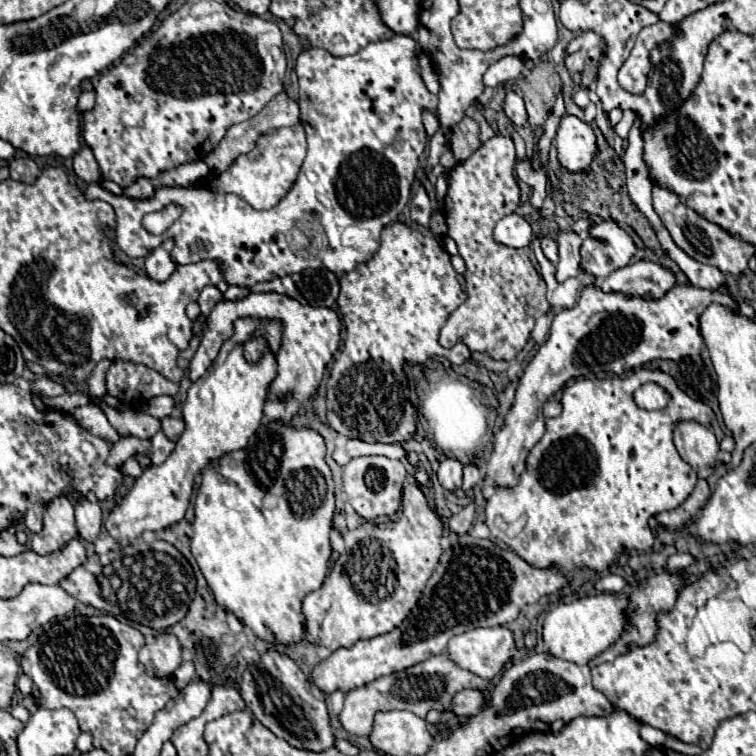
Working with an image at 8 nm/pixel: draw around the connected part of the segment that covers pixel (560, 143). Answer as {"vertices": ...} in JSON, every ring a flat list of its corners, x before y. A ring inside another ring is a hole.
{"vertices":[[575,115,561,117,555,145,557,161,569,173,587,173,599,151,593,127]]}

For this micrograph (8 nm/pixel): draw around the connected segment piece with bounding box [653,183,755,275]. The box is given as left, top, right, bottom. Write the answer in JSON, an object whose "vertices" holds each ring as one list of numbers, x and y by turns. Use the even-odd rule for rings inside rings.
{"vertices":[[653,183,653,207,655,207,655,213,659,215,661,223,669,231,671,239,675,241,675,245,681,247,691,259,705,263,705,265,713,265,721,273,731,273,731,275,741,275,747,269,747,261,749,261,749,257,753,257,755,247,747,241,743,241,741,237,727,233,723,227,707,221,699,213,695,213,691,207,681,203,681,199,671,189,667,189,659,183]]}

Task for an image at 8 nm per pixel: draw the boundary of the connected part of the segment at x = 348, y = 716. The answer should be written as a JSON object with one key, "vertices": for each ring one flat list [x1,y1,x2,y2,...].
{"vertices":[[435,655,421,663,411,665,409,669,397,671,389,677,379,677,363,687,357,687,345,695,343,709,339,713,339,721,343,729,351,735,367,737,369,729,373,725,373,715,377,711,391,711,391,709,407,709,415,713,417,717,425,719,429,709,437,709,445,713,445,705,449,705,449,697,453,693,459,693,463,689,489,689,489,681,477,677,475,673,469,673,467,669,461,669,459,665,453,665,449,657]]}

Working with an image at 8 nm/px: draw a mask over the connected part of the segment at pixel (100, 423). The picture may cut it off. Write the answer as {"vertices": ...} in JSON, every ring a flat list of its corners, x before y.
{"vertices":[[77,407,71,417,75,419,75,423,79,427,87,429,95,437,101,437,101,439,107,439,107,441,117,441,119,439,117,431,109,425,101,407]]}

